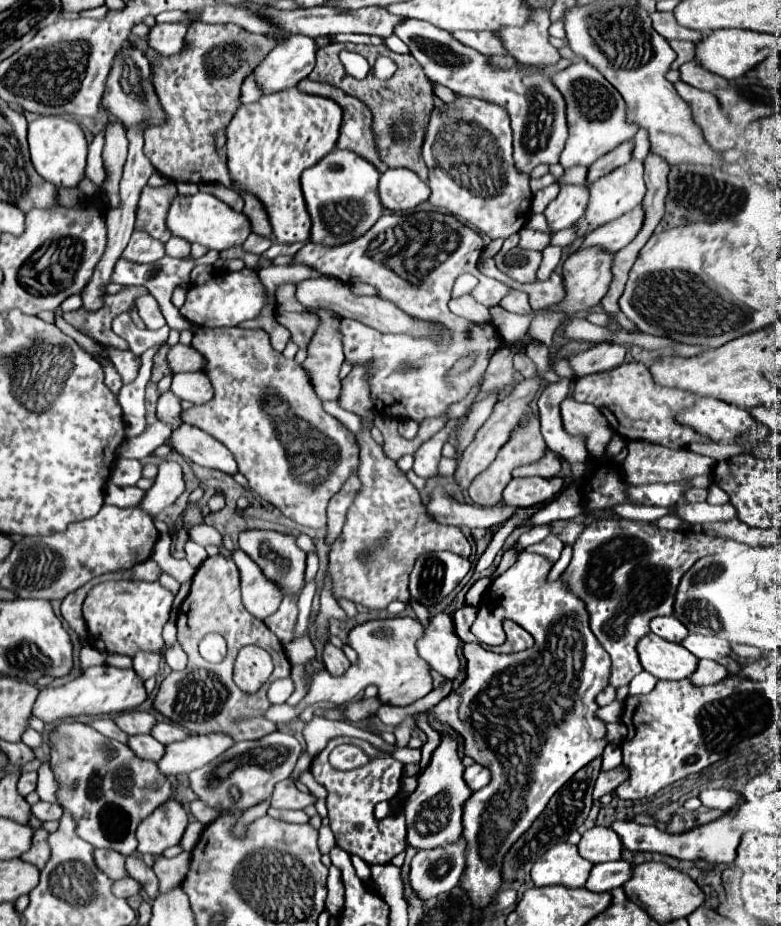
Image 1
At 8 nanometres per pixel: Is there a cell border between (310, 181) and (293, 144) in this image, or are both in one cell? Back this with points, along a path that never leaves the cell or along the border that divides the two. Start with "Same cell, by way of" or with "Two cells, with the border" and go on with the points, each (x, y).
Two cells, with the border (310, 240), (311, 218), (309, 217), (302, 192), (301, 175), (336, 148)

